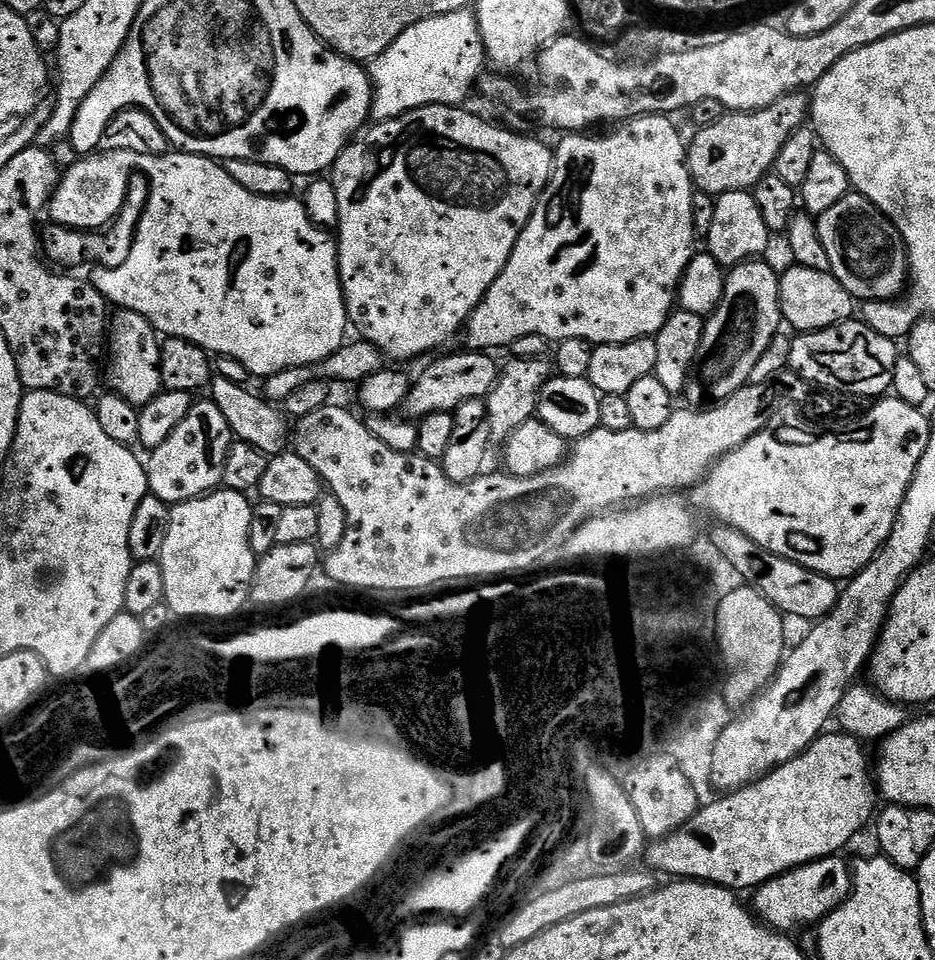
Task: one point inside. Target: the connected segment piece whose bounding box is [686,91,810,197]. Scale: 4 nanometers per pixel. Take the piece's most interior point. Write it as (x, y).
(732, 154)

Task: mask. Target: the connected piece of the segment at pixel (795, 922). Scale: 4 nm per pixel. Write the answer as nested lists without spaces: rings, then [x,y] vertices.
[[[840,854],[827,856],[804,864],[801,868],[793,868],[791,872],[784,872],[773,880],[767,880],[755,889],[755,915],[769,928],[785,934],[791,933],[791,928],[796,928],[799,924],[819,925],[825,916],[829,916],[839,904],[848,899],[854,887],[853,869],[844,858]]]

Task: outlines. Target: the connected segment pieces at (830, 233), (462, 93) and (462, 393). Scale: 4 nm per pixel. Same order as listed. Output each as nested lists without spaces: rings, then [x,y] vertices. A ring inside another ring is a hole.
[[[848,191],[842,202],[816,220],[816,225],[830,257],[830,272],[857,301],[894,300],[909,287],[910,265],[904,239],[861,192]]]
[[[471,7],[414,22],[367,65],[372,80],[371,119],[393,120],[426,106],[467,105],[468,95],[475,84],[477,87],[483,68],[486,68],[484,43]]]
[[[463,350],[453,356],[444,356],[436,360],[424,373],[413,379],[410,394],[404,399],[403,411],[412,418],[423,418],[439,412],[456,411],[462,402],[484,400],[496,385],[500,376],[500,368],[491,360],[489,353],[484,350]],[[412,415],[412,416],[411,416]]]

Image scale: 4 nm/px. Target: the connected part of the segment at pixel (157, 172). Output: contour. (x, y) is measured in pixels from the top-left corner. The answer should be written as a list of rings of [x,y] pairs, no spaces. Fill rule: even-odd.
[[[114,149],[112,151],[100,150],[77,160],[80,161],[70,165],[68,172],[66,168],[61,175],[51,199],[56,204],[56,216],[60,216],[60,220],[68,220],[68,224],[100,224],[100,220],[108,220],[108,216],[112,216],[112,212],[120,208],[120,196],[130,196],[128,167],[145,168],[146,171],[152,172],[152,192],[148,192],[146,196],[152,208],[148,208],[148,216],[144,216],[144,228],[140,228],[140,244],[136,244],[136,252],[132,252],[132,260],[124,264],[124,272],[120,272],[120,276],[108,276],[108,280],[100,280],[100,284],[96,287],[109,305],[126,312],[142,314],[142,318],[149,320],[161,337],[182,338],[190,341],[191,344],[197,344],[213,357],[228,357],[237,360],[256,378],[258,376],[267,378],[287,368],[317,364],[330,358],[330,354],[334,354],[334,350],[338,350],[346,342],[350,325],[348,311],[344,305],[344,291],[340,285],[338,244],[331,231],[319,228],[308,217],[303,199],[292,200],[293,198],[288,196],[250,194],[250,190],[238,186],[238,182],[230,178],[227,167],[223,163],[213,160],[210,156],[195,156],[193,152],[169,150],[164,155],[152,155]]]

